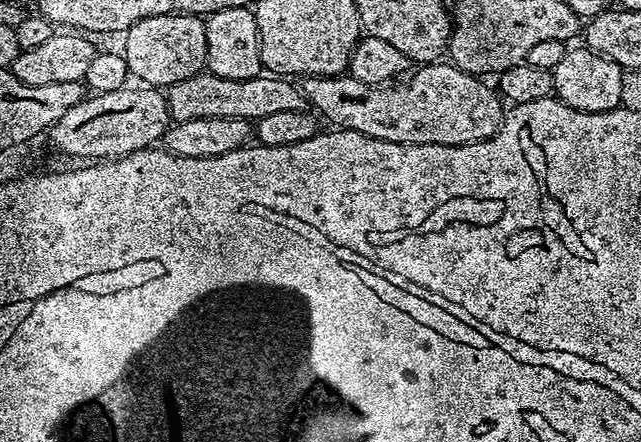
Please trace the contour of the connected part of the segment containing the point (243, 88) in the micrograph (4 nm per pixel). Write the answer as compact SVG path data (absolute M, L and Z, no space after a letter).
M205 70L197 76L182 78L182 82L168 85L166 89L168 113L175 122L190 122L190 118L238 118L255 122L266 118L266 114L275 114L278 110L298 110L305 107L303 91L292 84L295 83L291 79L281 78L275 74L261 74L254 78L235 80L234 78L218 78L213 72Z

